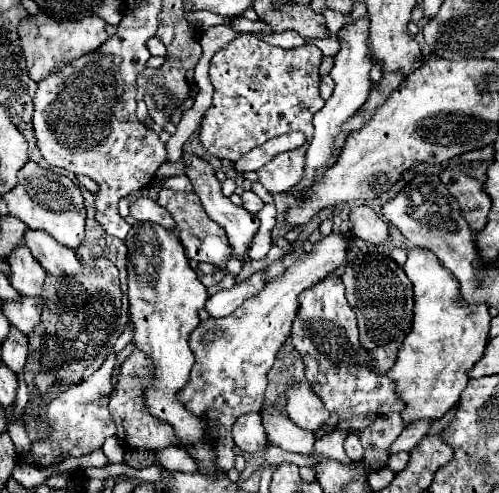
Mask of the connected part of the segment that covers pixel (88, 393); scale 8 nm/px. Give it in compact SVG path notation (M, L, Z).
M109 355L107 361L101 365L99 371L95 371L87 381L81 381L79 385L73 385L65 393L61 393L57 399L53 399L45 407L45 423L47 423L47 439L33 441L33 449L29 455L23 457L29 465L45 465L55 461L59 455L63 457L81 457L89 455L91 451L99 449L107 437L115 435L115 421L107 409L109 397L111 397L111 371L115 365L117 355Z

